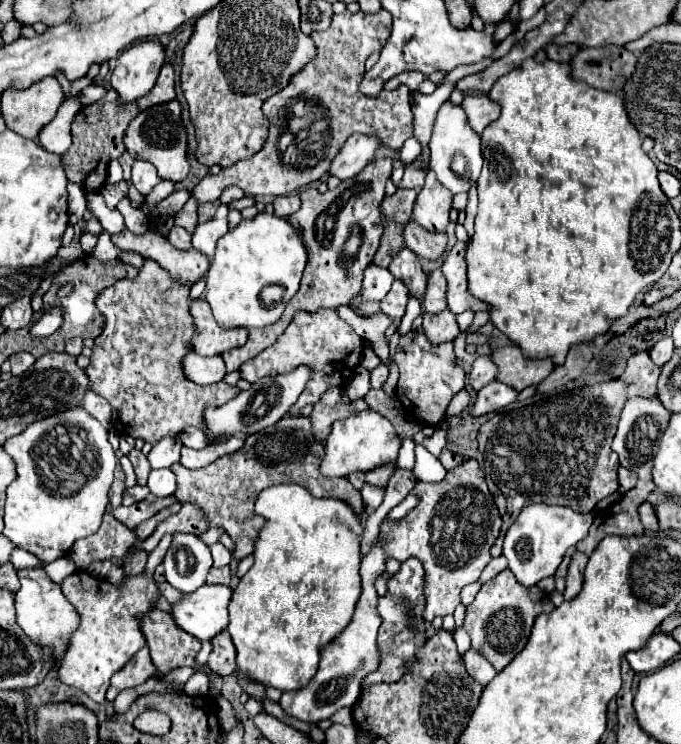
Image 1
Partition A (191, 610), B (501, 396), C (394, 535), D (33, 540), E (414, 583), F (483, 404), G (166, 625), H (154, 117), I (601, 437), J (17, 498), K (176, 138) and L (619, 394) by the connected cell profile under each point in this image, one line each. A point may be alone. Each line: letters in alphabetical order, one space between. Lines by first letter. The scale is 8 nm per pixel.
A
B F
C
D J
E
G
H K
I L

